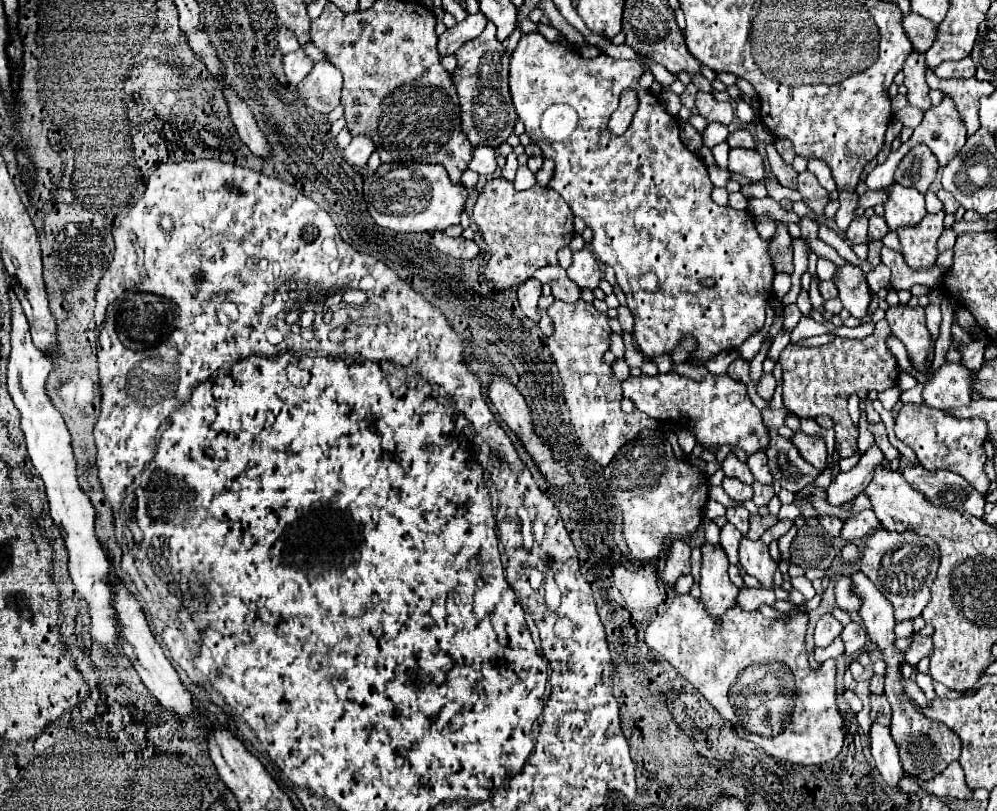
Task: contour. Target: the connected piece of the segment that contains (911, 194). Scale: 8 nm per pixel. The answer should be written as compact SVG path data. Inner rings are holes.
M893 183L887 193L889 201L885 205L885 221L891 231L917 225L927 215L923 193L919 193L917 189L907 189Z

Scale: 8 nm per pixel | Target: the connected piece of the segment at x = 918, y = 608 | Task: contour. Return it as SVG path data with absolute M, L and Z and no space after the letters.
M877 529L875 533L871 533L867 537L865 543L865 551L861 553L859 559L859 569L875 583L875 587L891 601L893 611L895 611L895 619L903 621L903 619L915 619L917 615L921 615L923 607L927 605L927 601L931 599L931 583L935 579L939 567L939 549L935 549L935 541L927 539L927 537L919 537L915 533L887 533L885 529Z

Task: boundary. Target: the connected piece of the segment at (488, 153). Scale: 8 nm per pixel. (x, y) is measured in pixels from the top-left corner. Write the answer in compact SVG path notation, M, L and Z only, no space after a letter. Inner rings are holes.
M487 145L475 147L473 161L471 161L469 169L475 171L475 173L479 173L479 175L491 175L491 173L497 169L495 149L493 149L493 147L487 147Z

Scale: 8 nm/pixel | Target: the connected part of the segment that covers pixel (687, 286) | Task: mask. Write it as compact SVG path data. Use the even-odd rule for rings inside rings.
M529 33L529 35L523 35L523 37L521 37L517 49L515 49L513 55L511 55L509 88L513 105L515 105L515 109L517 109L517 115L519 115L519 119L525 123L525 133L531 137L531 141L535 141L535 143L541 147L545 159L553 159L553 161L555 161L555 175L553 175L553 179L549 181L549 187L555 189L555 191L567 201L567 205L571 207L571 211L573 211L575 217L581 217L581 219L587 223L587 227L593 229L595 237L593 237L593 241L591 241L591 249L595 251L595 255L597 255L605 265L611 263L613 269L615 269L617 285L619 285L621 291L625 293L625 297L627 297L627 307L629 307L629 311L631 311L633 317L635 317L633 339L635 339L635 343L639 345L641 353L643 353L645 357L655 357L655 355L661 355L661 353L671 353L673 347L675 347L685 335L693 335L693 337L697 339L697 343L699 343L699 349L697 349L695 353L691 353L691 363L693 363L693 365L701 365L701 363L705 363L707 359L711 359L713 355L717 355L717 353L721 353L721 351L725 351L725 349L737 349L749 335L753 335L755 331L759 331L759 329L763 327L763 323L765 323L765 303L769 301L771 291L773 291L775 269L773 269L773 263L771 263L771 257L769 257L769 241L763 241L763 239L759 237L759 233L757 233L757 229L755 229L755 223L753 223L753 219L749 217L749 213L747 213L747 211L737 211L737 209L731 209L731 207L719 207L719 205L715 205L715 203L711 201L713 183L709 181L707 167L705 167L703 161L701 161L695 153L691 153L691 151L683 145L683 141L679 139L679 123L675 121L675 117L665 111L663 103L661 103L657 97L653 97L647 89L643 89L643 87L639 85L639 79L641 79L643 73L645 73L645 69L639 65L639 61L615 61L615 59L611 59L611 57L605 55L605 53L601 53L601 55L595 57L595 59L585 59L585 57L581 57L581 53L579 53L577 49L573 49L573 47L563 47L563 45L549 43L541 33ZM627 87L637 89L637 93L639 93L639 109L637 109L637 113L635 113L635 117L633 117L631 127L629 127L621 137L617 137L617 135L613 135L613 133L607 129L607 123L609 123L611 113L617 109L621 91L627 89ZM555 103L565 103L565 105L573 107L573 109L577 111L577 115L579 115L579 125L577 125L577 129L575 129L575 131L571 133L571 137L565 139L565 141L545 141L545 137L543 137L543 133L541 133L541 129L539 129L539 121L541 121L541 115L543 115L545 107L555 105ZM647 271L653 271L653 273L657 273L657 277L659 277L659 291L655 291L655 293L647 293L647 291L643 291L643 289L637 285L637 283L639 283L639 277L641 277L643 273L647 273ZM705 277L715 279L715 287L713 287L713 289L707 289L707 287L703 287L703 285L699 283L699 281L705 279Z

